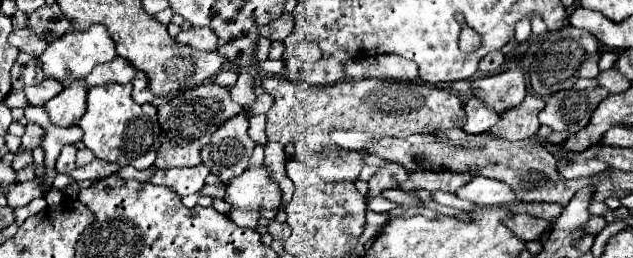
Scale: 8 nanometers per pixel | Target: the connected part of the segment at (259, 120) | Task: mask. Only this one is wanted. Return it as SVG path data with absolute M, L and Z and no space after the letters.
M255 115L251 117L251 127L249 127L249 135L255 139L255 143L265 143L265 115Z

